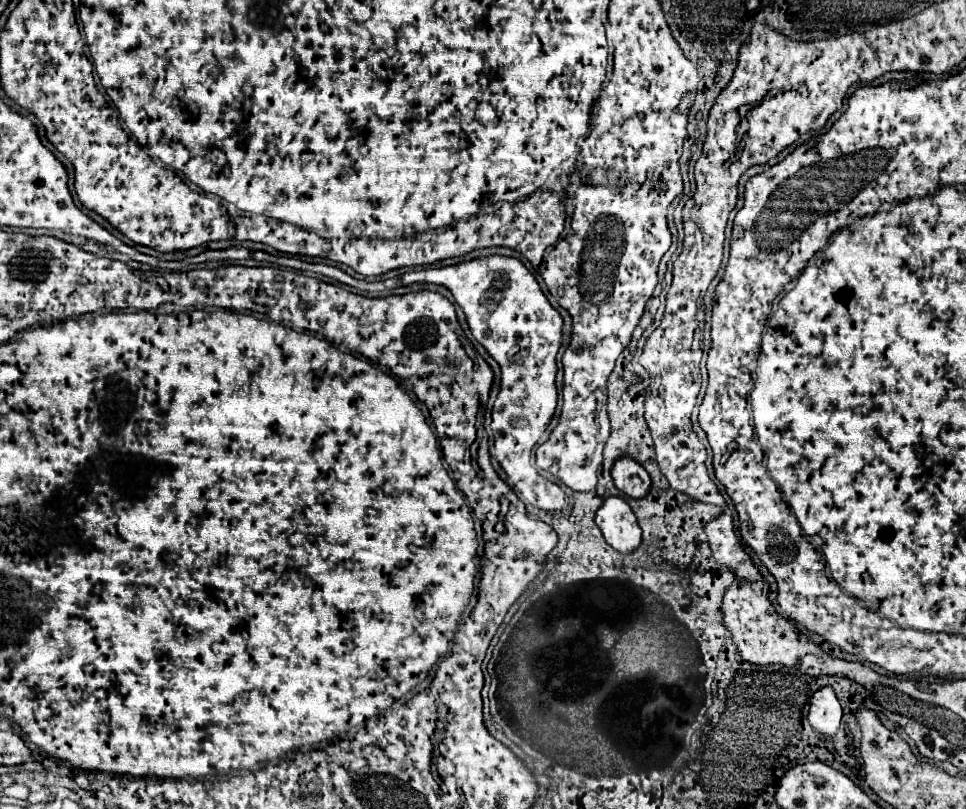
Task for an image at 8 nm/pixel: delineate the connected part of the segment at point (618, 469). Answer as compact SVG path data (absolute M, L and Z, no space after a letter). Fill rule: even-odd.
M618 458L612 468L614 484L630 498L644 498L650 492L650 474L632 458Z

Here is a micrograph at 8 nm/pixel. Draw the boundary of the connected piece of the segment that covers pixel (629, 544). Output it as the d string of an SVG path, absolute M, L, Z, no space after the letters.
M608 498L596 512L606 542L622 554L634 552L642 544L642 530L632 508L622 498Z

